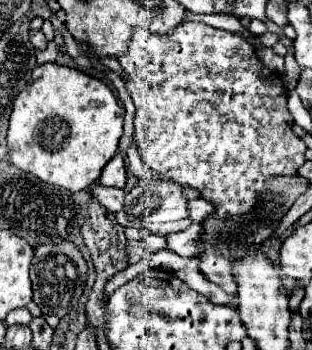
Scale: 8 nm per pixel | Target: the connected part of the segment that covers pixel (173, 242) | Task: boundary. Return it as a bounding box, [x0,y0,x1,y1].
[168,225,204,257]

